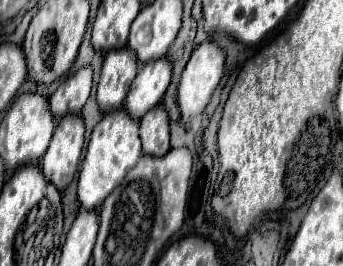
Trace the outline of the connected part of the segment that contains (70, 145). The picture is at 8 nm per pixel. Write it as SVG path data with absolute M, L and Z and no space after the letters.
M64 116L64 120L58 122L56 132L52 136L52 144L48 146L46 158L42 160L42 172L48 182L52 182L58 190L64 190L76 176L80 154L84 146L84 122L80 116Z

